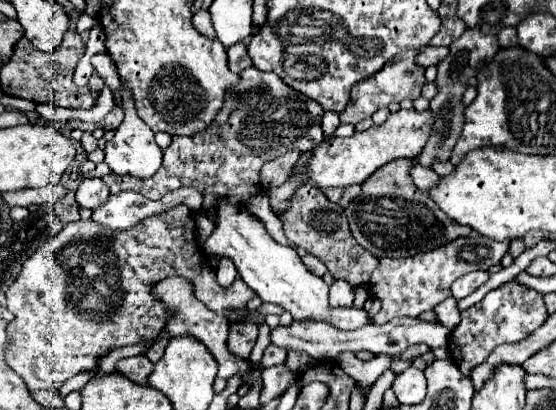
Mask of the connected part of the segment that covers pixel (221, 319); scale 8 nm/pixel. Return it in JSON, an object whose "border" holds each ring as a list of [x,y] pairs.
{"border":[[[171,276],[165,280],[159,280],[157,284],[151,286],[151,294],[165,304],[165,310],[169,314],[167,322],[165,322],[165,332],[169,336],[193,336],[199,342],[203,342],[207,346],[207,350],[213,354],[215,360],[219,360],[219,378],[231,378],[233,374],[249,374],[251,372],[251,364],[249,360],[237,360],[237,356],[229,356],[229,350],[225,348],[225,340],[227,340],[227,332],[229,332],[229,320],[225,316],[217,316],[215,312],[211,312],[203,302],[199,302],[195,298],[195,288],[187,278],[181,276]]]}

